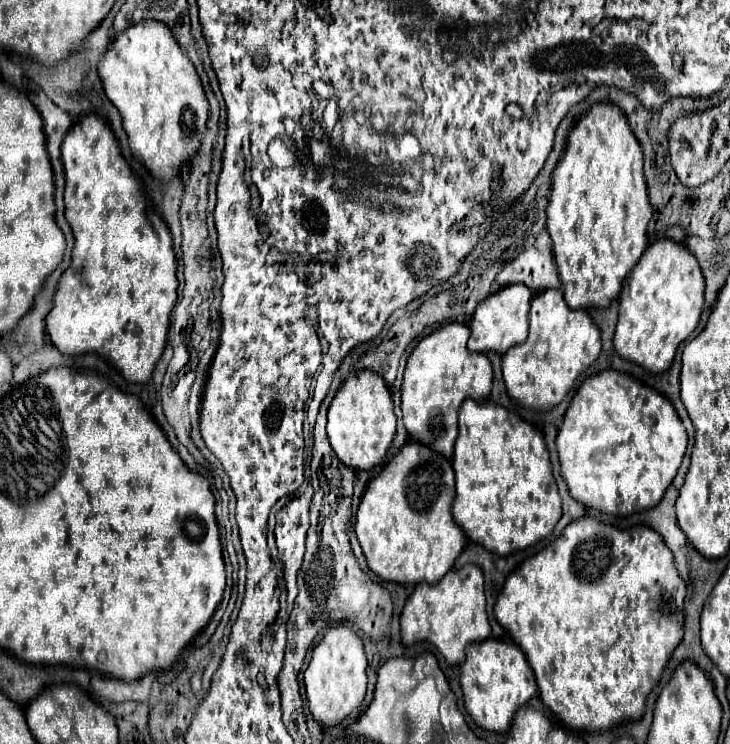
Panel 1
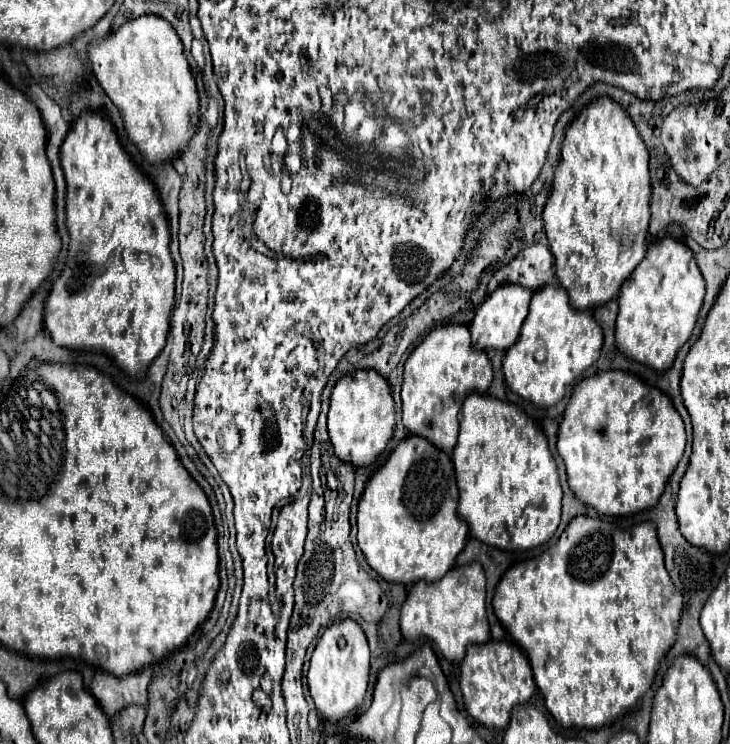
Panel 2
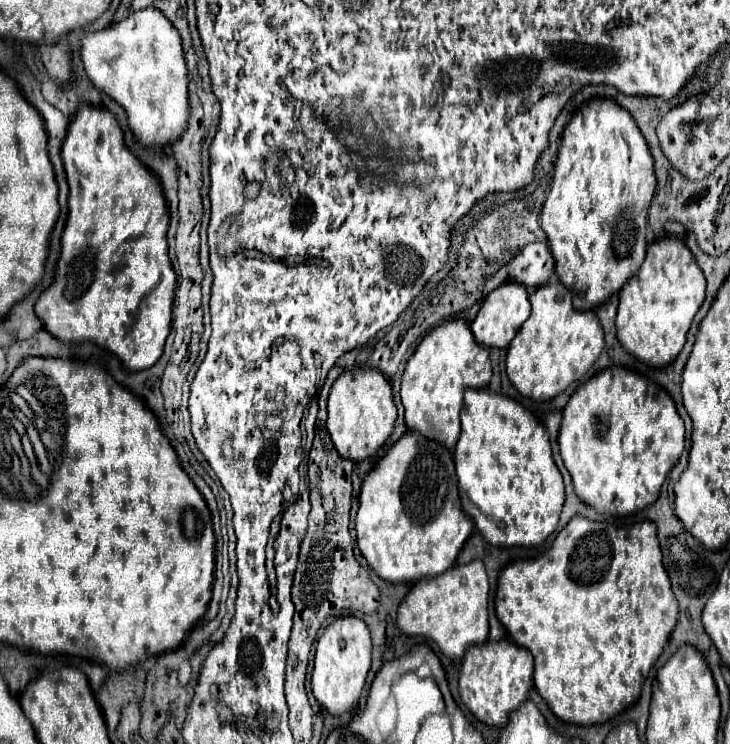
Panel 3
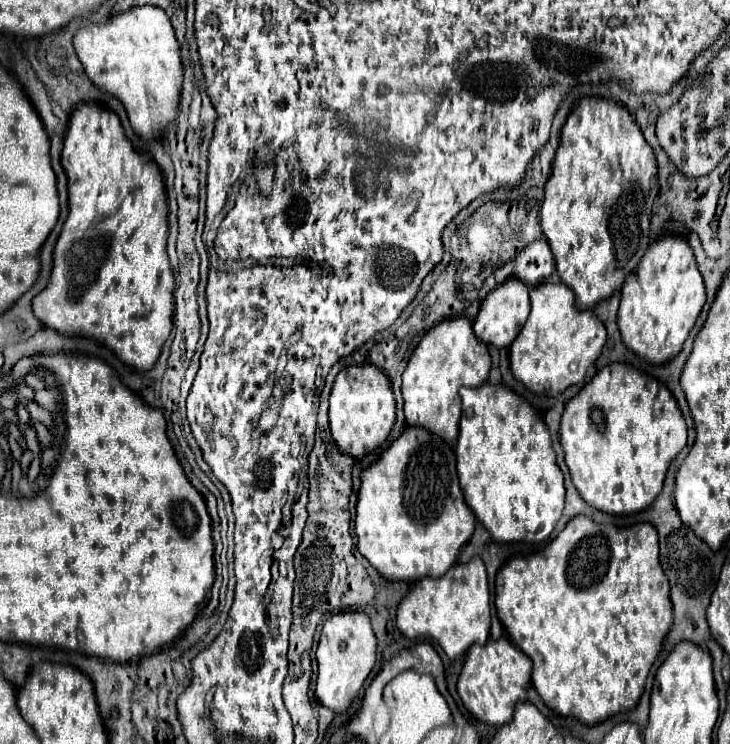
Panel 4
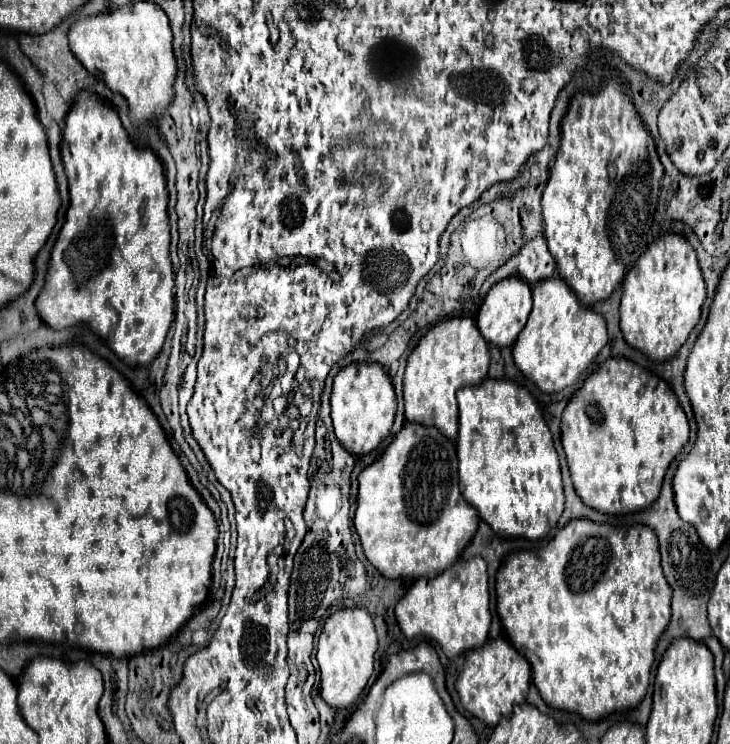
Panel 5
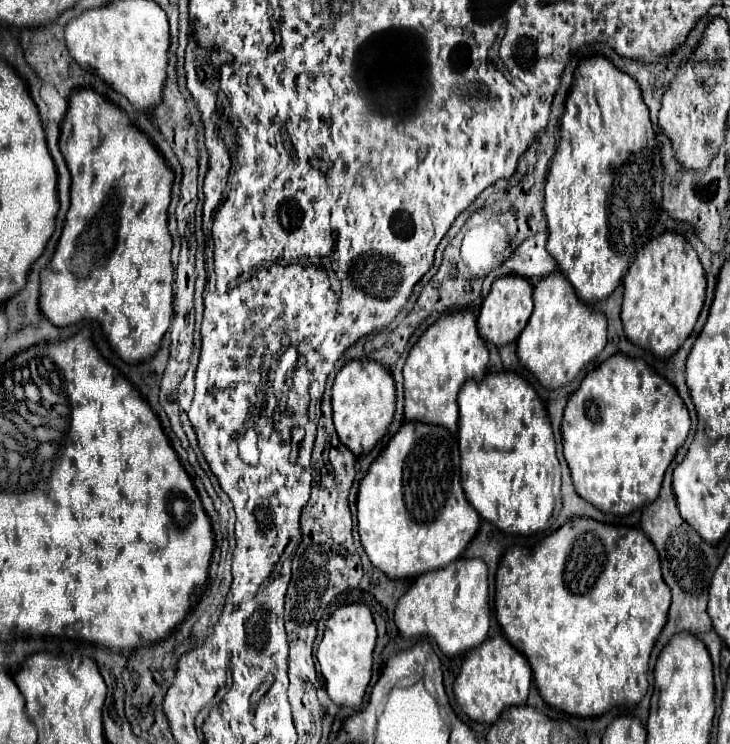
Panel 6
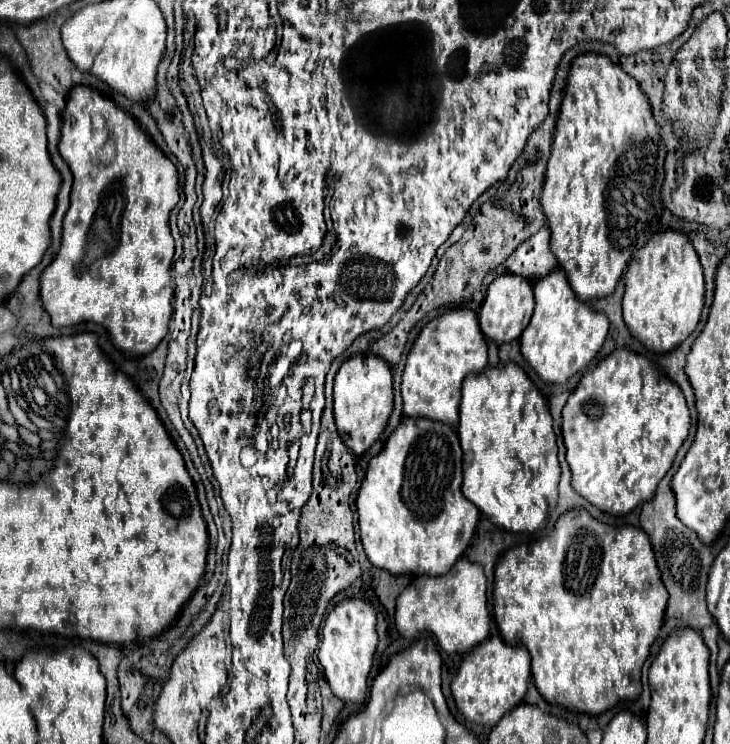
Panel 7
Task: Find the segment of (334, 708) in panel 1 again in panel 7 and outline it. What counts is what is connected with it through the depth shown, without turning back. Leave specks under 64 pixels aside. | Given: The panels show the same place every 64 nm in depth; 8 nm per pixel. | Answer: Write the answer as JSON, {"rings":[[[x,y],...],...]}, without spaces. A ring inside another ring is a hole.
{"rings":[[[348,598],[348,600],[342,600],[328,614],[322,628],[322,640],[318,646],[318,660],[322,664],[324,678],[332,694],[342,702],[352,702],[352,704],[364,702],[376,644],[378,644],[376,612],[368,602],[360,598]]]}

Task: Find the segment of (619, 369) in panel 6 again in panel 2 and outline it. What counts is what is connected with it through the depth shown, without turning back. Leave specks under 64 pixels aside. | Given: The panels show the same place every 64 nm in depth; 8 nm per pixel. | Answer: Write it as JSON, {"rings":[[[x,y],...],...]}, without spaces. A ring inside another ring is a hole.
{"rings":[[[622,370],[598,372],[576,384],[558,430],[558,454],[564,460],[568,486],[574,496],[600,514],[626,516],[652,508],[662,496],[668,478],[676,470],[686,448],[686,430],[672,400]]]}

